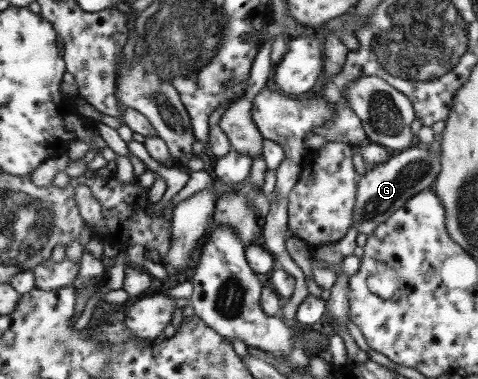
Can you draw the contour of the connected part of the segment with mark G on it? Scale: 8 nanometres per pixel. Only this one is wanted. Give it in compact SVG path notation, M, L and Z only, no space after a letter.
M416 144L407 150L403 150L399 155L395 155L381 165L367 168L364 176L359 177L358 194L356 195L356 204L353 212L353 229L361 234L373 234L381 223L387 222L394 213L399 209L405 207L407 201L414 195L421 193L425 189L433 189L434 181L442 172L442 147L426 147Z

